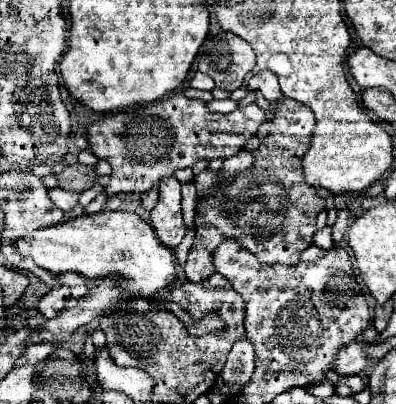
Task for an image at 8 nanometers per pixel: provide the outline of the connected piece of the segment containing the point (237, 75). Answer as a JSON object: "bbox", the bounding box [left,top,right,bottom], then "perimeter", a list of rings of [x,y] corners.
{"bbox":[197,32,255,92],"perimeter":[[[219,32],[207,36],[199,48],[197,68],[215,80],[215,86],[233,92],[255,66],[253,48],[239,36]]]}

